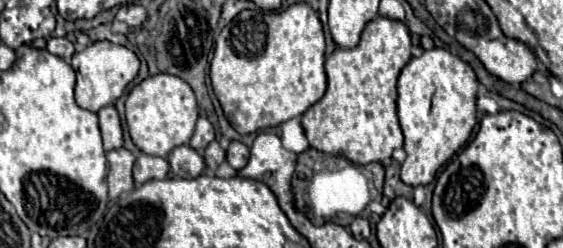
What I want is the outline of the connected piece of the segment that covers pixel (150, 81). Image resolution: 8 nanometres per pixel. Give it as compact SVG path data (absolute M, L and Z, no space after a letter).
M166 73L150 75L140 85L136 85L126 99L126 123L134 145L148 153L166 157L174 147L186 145L192 139L194 127L198 119L198 105L194 91L188 83L180 81L180 77L172 77Z

